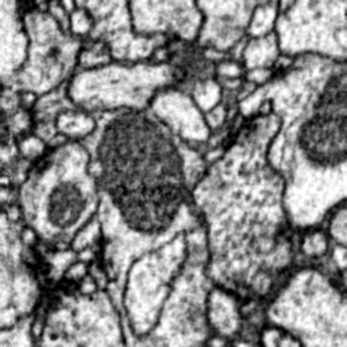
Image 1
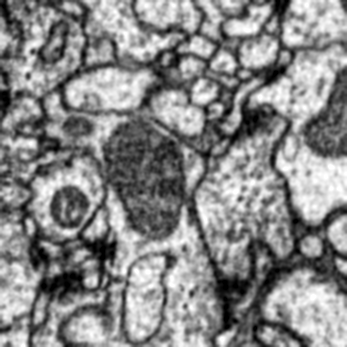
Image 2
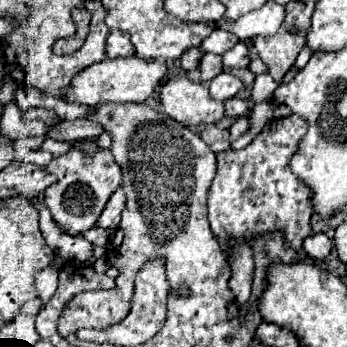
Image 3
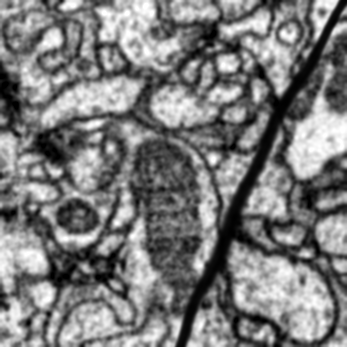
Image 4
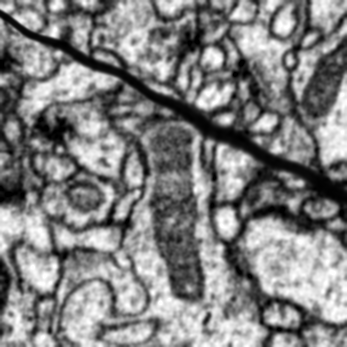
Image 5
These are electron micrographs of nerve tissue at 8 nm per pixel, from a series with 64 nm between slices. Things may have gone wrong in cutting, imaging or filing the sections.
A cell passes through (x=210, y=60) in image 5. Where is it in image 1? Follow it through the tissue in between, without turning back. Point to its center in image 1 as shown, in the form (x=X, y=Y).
(x=231, y=69)

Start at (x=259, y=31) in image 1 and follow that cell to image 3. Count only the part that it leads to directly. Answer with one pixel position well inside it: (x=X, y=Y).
(x=263, y=22)

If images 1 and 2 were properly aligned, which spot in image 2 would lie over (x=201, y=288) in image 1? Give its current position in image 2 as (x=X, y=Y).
(x=199, y=287)

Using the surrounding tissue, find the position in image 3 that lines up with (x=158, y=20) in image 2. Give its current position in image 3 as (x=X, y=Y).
(x=179, y=14)

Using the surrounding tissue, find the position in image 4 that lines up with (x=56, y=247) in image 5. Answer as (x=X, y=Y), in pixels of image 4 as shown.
(x=50, y=266)

